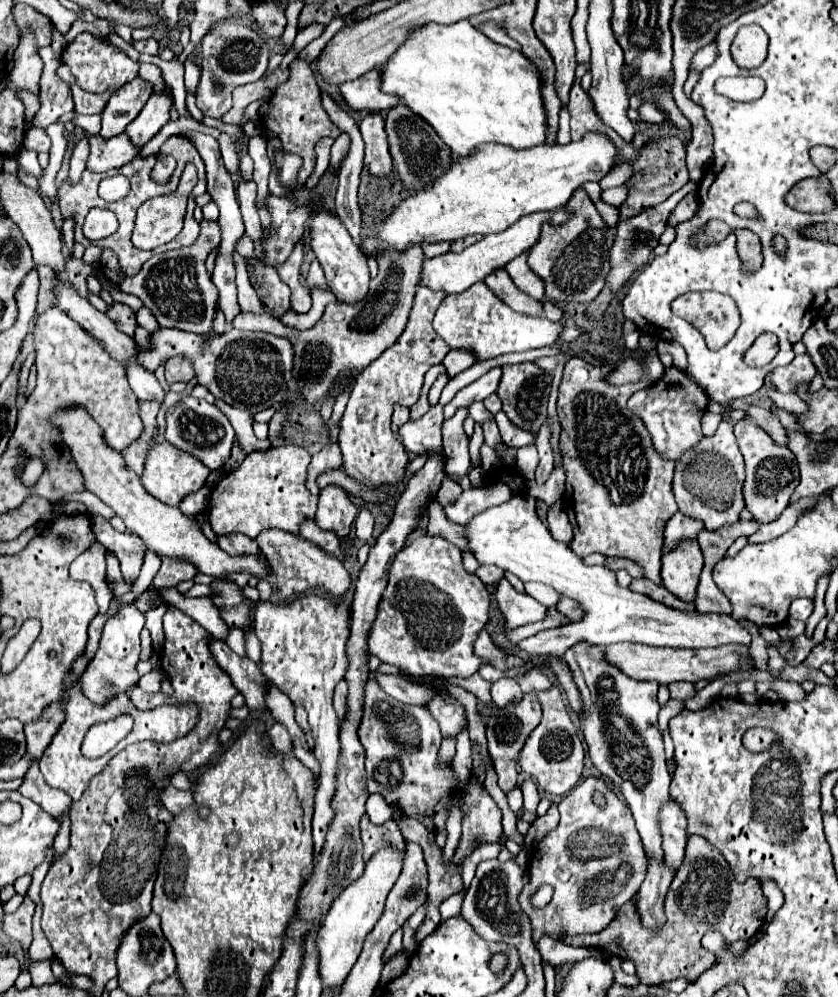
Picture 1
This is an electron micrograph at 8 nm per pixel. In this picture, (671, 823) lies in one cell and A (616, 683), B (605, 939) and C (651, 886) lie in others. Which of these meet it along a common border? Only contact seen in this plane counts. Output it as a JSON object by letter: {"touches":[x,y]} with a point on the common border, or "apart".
{"A":{"touches":[661,831]},"B":{"touches":[684,854]},"C":{"touches":[668,867]}}

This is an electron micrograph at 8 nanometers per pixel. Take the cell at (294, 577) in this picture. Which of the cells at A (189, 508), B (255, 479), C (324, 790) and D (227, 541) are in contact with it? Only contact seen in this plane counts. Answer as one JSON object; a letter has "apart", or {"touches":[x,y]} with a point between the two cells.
{"A":"apart","B":{"touches":[278,530]},"C":{"touches":[296,595]},"D":{"touches":[258,546]}}

